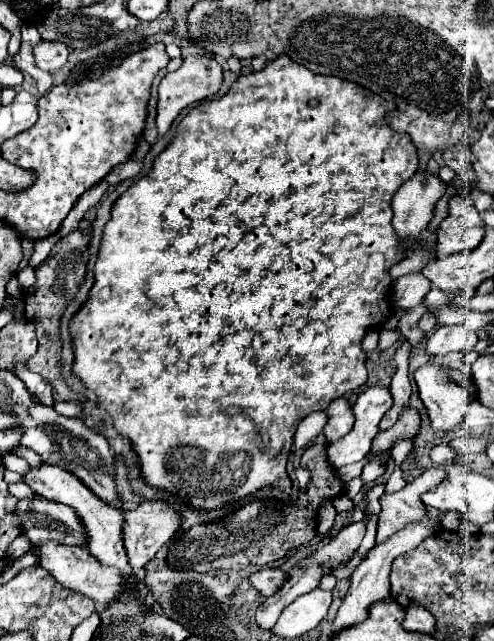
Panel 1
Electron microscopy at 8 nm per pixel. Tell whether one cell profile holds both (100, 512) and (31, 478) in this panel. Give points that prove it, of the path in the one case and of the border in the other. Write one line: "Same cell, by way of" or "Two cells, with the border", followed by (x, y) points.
Same cell, by way of (47, 478)

